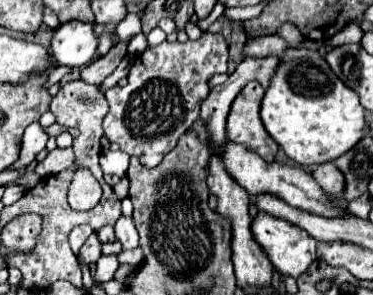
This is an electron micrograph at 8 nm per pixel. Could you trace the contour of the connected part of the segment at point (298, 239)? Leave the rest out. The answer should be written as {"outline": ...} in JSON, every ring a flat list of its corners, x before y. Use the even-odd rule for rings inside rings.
{"outline":[[268,213,256,215,252,233,282,275,298,277,318,257,316,241,306,231]]}

